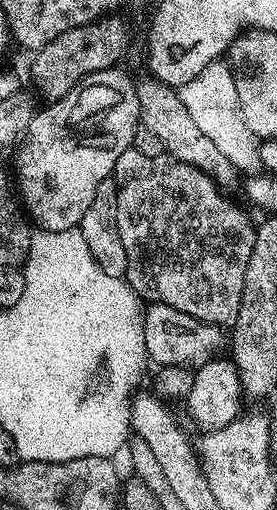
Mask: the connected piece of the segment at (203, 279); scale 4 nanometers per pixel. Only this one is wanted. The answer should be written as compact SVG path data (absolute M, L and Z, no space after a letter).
M130 149L119 157L115 180L117 179L117 203L115 202L115 214L117 217L117 228L119 237L123 241L123 249L127 253L127 265L129 266L127 280L134 290L141 296L142 300L150 304L162 303L176 311L187 313L193 319L198 319L204 323L211 323L218 328L228 328L237 319L237 314L243 301L243 285L247 277L247 261L251 261L251 253L255 245L255 223L252 223L231 200L228 199L226 192L221 190L213 178L207 173L195 168L182 160L173 158L168 153L161 155L144 155L138 149Z

